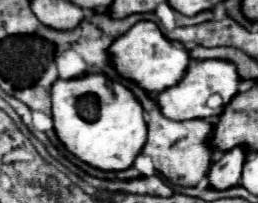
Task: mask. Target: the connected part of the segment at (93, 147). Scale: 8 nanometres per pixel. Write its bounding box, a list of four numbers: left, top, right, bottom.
[52,72,146,172]

